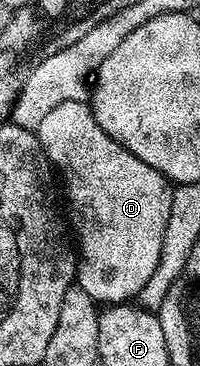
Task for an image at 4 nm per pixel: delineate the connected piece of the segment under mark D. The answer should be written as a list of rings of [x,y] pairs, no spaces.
[[[66,100],[66,104],[58,104],[54,108],[50,108],[50,112],[46,112],[46,116],[42,116],[42,124],[36,127],[34,133],[37,140],[42,144],[48,161],[58,171],[59,177],[62,179],[63,189],[64,186],[68,189],[68,202],[72,205],[72,218],[70,214],[70,222],[75,229],[76,226],[80,229],[76,282],[98,304],[124,304],[129,300],[135,299],[139,295],[140,289],[150,280],[150,276],[154,276],[154,268],[158,268],[158,260],[162,256],[162,240],[166,236],[166,224],[170,220],[173,187],[168,179],[161,176],[154,168],[150,168],[150,164],[142,164],[142,160],[138,160],[138,156],[134,156],[126,148],[122,148],[122,144],[115,142],[105,132],[92,114],[92,107],[87,101],[75,102],[74,100]]]

